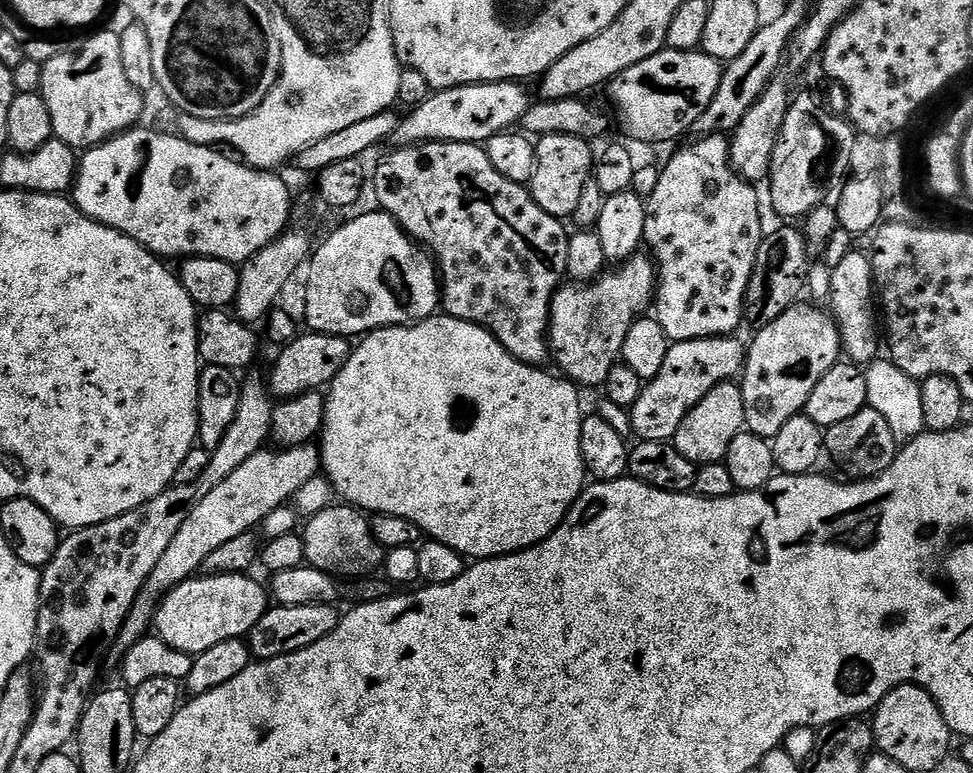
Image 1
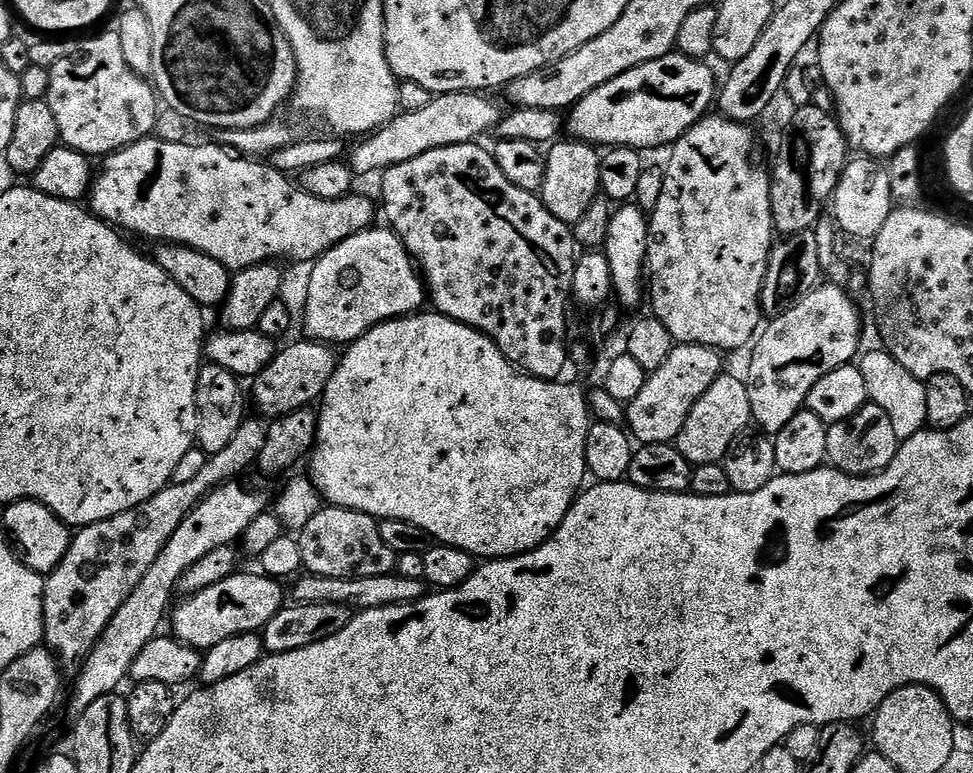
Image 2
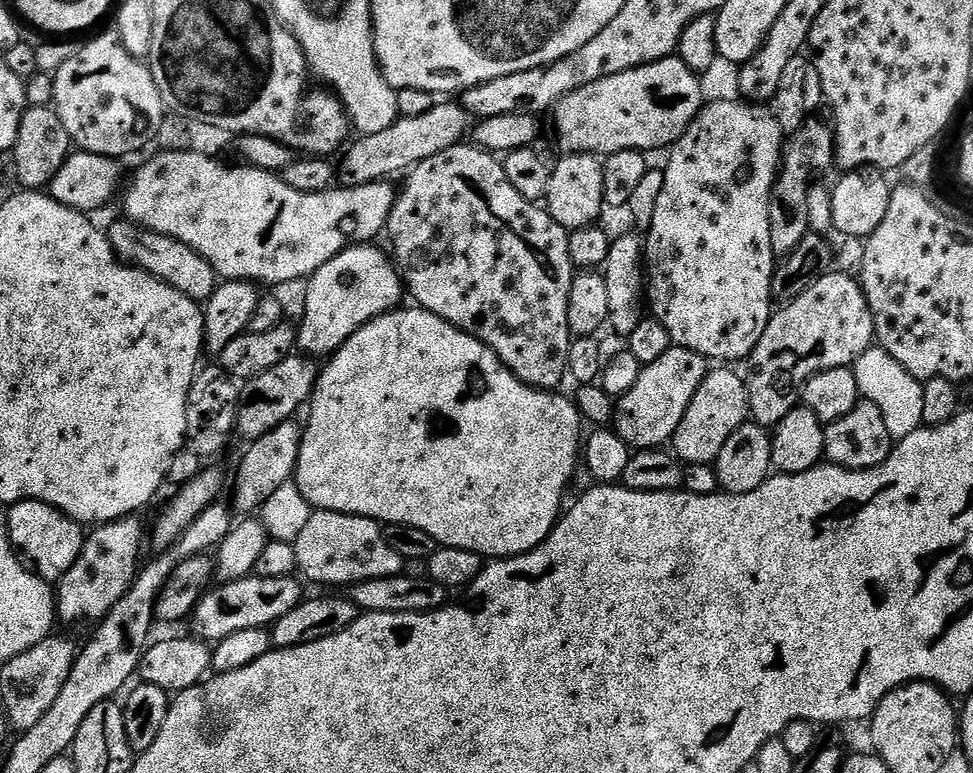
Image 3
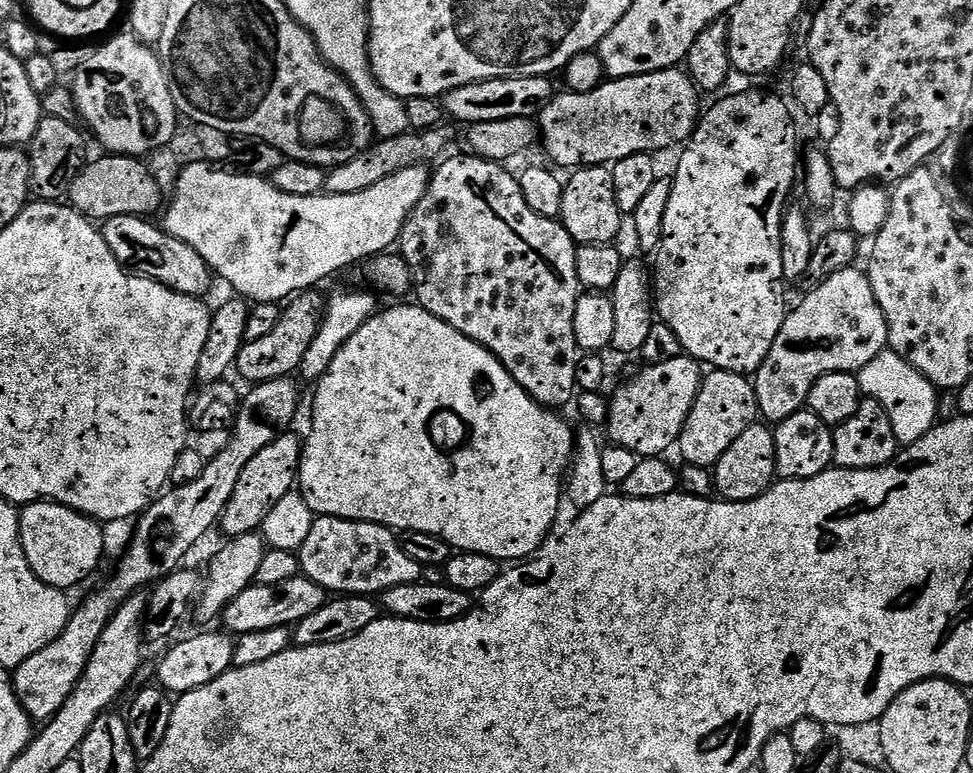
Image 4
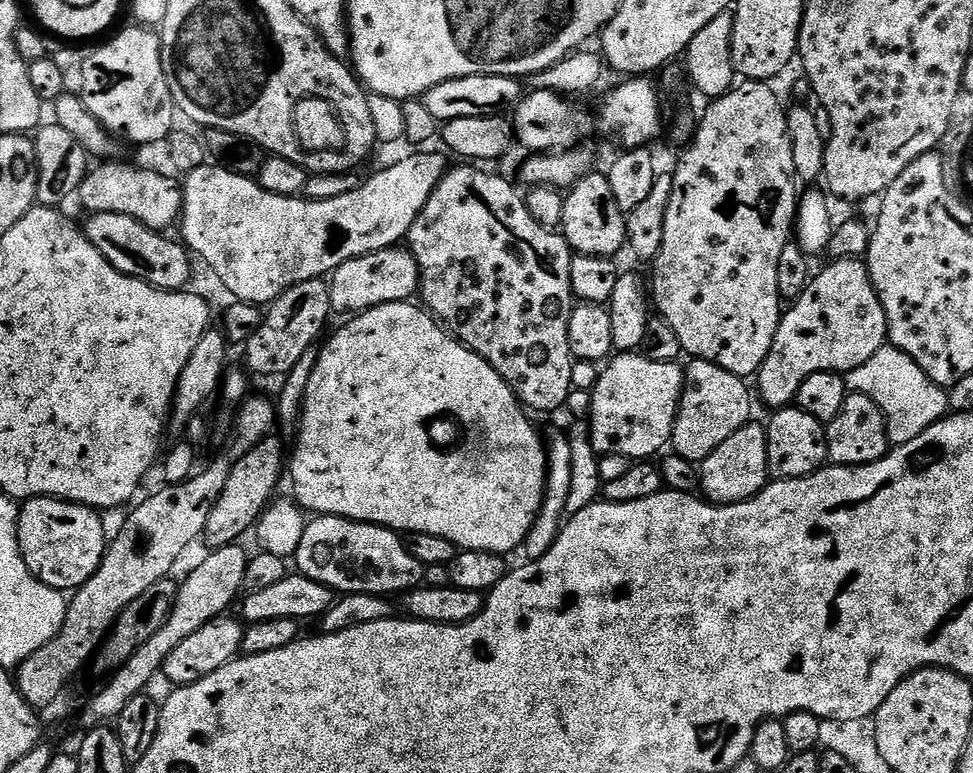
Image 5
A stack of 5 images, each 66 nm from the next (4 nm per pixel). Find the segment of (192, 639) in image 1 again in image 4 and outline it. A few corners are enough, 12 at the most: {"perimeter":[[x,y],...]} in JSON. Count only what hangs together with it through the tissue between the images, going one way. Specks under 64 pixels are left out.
{"perimeter":[[303,574],[224,605],[229,633],[294,626],[329,593]]}

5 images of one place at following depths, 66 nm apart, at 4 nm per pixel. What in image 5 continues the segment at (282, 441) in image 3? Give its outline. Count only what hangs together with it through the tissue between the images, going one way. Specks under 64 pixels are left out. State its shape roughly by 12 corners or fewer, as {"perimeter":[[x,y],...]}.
{"perimeter":[[273,434],[232,466],[204,527],[209,549],[243,541],[277,495]]}

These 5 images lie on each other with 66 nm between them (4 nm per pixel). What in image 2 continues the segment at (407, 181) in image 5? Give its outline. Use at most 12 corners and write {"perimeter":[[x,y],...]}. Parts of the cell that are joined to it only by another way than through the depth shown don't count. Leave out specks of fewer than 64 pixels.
{"perimeter":[[149,138],[91,211],[229,270],[315,262],[373,227],[271,163]]}

